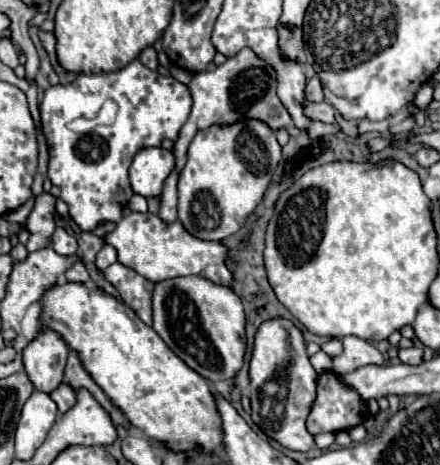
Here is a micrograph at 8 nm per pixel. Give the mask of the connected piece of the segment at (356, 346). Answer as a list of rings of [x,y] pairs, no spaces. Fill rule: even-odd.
[[[346,336],[342,338],[344,352],[334,358],[334,372],[350,372],[366,364],[380,364],[380,352],[366,340],[356,338],[356,336]]]

